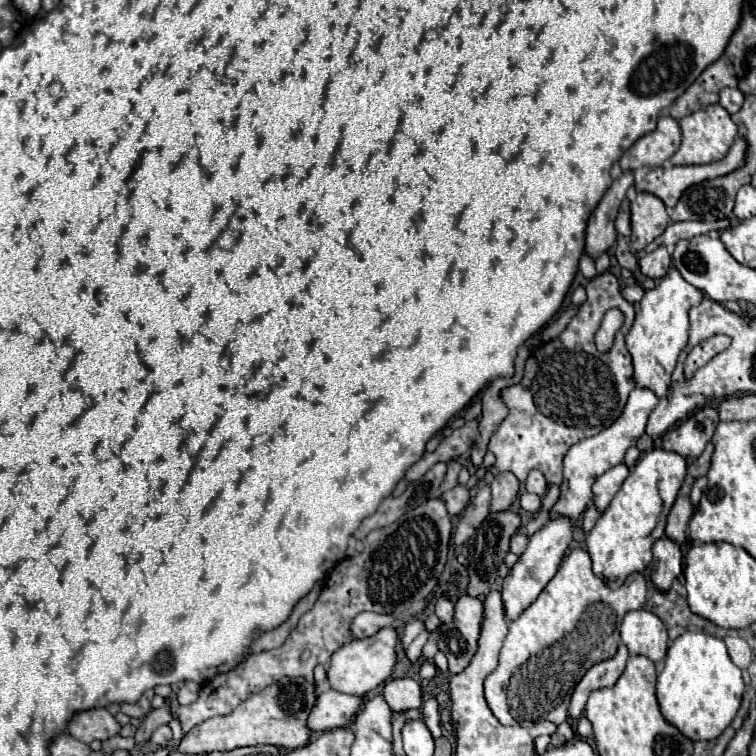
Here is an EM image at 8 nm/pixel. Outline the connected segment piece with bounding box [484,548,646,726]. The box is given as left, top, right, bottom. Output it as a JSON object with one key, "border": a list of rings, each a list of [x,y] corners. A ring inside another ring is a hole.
{"border":[[[574,548],[542,594],[510,622],[500,664],[484,680],[484,696],[492,714],[504,726],[532,726],[540,718],[562,724],[576,684],[592,668],[586,662],[596,664],[616,654],[616,650],[602,650],[602,642],[614,638],[624,614],[642,608],[644,602],[646,580],[642,574],[634,572],[622,586],[610,588],[592,572],[590,554]]]}

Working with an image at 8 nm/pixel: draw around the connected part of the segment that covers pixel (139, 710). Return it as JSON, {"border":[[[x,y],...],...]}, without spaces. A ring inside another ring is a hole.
{"border":[[[148,690],[148,692],[140,698],[138,704],[122,704],[122,706],[120,706],[120,712],[128,714],[130,718],[144,718],[144,716],[152,710],[152,706],[150,706],[152,698],[154,698],[154,690]]]}

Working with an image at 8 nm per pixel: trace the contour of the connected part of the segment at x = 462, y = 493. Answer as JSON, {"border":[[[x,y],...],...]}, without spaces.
{"border":[[[458,484],[454,490],[444,492],[444,494],[442,494],[442,500],[446,502],[448,514],[450,514],[450,516],[458,516],[458,514],[464,510],[464,506],[468,504],[468,500],[470,500],[470,490],[468,490],[466,486],[460,486],[460,484]]]}

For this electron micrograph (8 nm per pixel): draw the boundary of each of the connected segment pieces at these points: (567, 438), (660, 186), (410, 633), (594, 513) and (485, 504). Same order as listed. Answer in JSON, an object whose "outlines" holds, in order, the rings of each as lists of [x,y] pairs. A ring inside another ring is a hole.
{"outlines":[[[[612,272],[592,278],[586,292],[588,300],[580,306],[566,330],[532,352],[522,382],[502,390],[502,400],[510,408],[510,414],[498,426],[488,444],[488,450],[496,456],[496,464],[490,468],[492,474],[512,472],[524,482],[528,472],[536,468],[546,476],[548,484],[560,484],[566,450],[580,438],[598,434],[622,414],[626,398],[636,386],[632,358],[624,344],[624,336],[634,322],[634,308],[622,298],[618,278]],[[614,306],[624,312],[626,322],[620,328],[612,350],[600,354],[594,344],[594,334],[600,328],[606,310]]],[[[736,136],[730,152],[720,162],[710,162],[702,166],[666,166],[666,168],[652,168],[646,176],[642,176],[634,186],[640,192],[656,194],[668,208],[674,208],[682,192],[702,180],[726,176],[740,166],[744,166],[748,144],[742,136]]],[[[412,618],[408,624],[406,624],[406,628],[404,628],[404,632],[402,632],[402,646],[406,648],[420,632],[424,630],[424,622],[422,620],[418,620],[418,618]]],[[[588,506],[588,508],[586,508],[586,512],[584,512],[584,520],[582,520],[582,528],[584,528],[586,534],[592,530],[592,526],[594,526],[596,520],[598,520],[598,516],[600,516],[600,512],[596,510],[596,506]]],[[[482,486],[482,488],[478,488],[476,496],[470,500],[470,504],[466,506],[466,510],[460,516],[460,522],[458,522],[456,532],[454,532],[454,542],[458,546],[468,542],[468,538],[484,522],[488,508],[490,508],[490,486]]]]}

